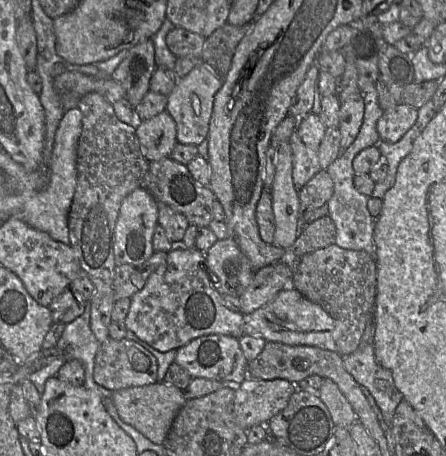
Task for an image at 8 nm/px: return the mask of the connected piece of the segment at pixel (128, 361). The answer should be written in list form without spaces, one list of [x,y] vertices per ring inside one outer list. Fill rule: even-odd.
[[[109,338],[99,347],[95,359],[93,378],[102,387],[113,392],[121,389],[157,383],[158,362],[155,356],[138,343]]]

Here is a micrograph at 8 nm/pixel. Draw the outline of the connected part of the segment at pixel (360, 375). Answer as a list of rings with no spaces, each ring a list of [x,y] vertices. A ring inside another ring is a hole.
[[[373,343],[342,357],[347,372],[370,392],[383,416],[391,421],[404,396],[395,385],[392,372],[377,361]]]

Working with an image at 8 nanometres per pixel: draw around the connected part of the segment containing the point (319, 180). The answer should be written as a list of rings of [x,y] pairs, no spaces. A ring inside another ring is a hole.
[[[327,170],[319,172],[299,190],[300,216],[307,210],[327,205],[334,192],[333,179]]]

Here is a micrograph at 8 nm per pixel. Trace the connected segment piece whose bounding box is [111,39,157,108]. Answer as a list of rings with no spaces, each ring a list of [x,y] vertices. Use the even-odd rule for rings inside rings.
[[[147,39],[127,50],[111,78],[124,87],[126,98],[135,108],[150,91],[150,80],[156,69],[154,44]]]

